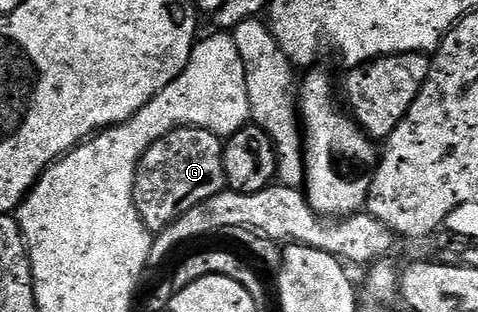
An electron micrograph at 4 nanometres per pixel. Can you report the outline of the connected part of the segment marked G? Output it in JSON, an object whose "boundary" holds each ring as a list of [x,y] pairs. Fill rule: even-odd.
{"boundary":[[[176,126],[145,152],[135,173],[133,204],[148,230],[163,230],[189,212],[189,208],[197,208],[201,200],[209,200],[209,196],[217,196],[217,192],[225,189],[223,144],[224,139],[208,130]]]}

